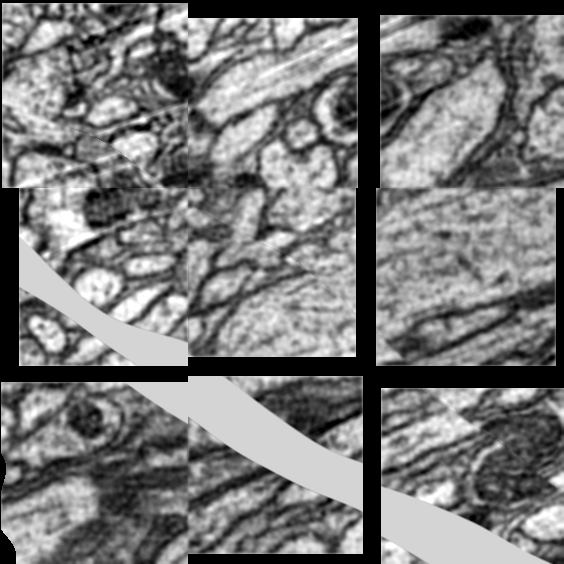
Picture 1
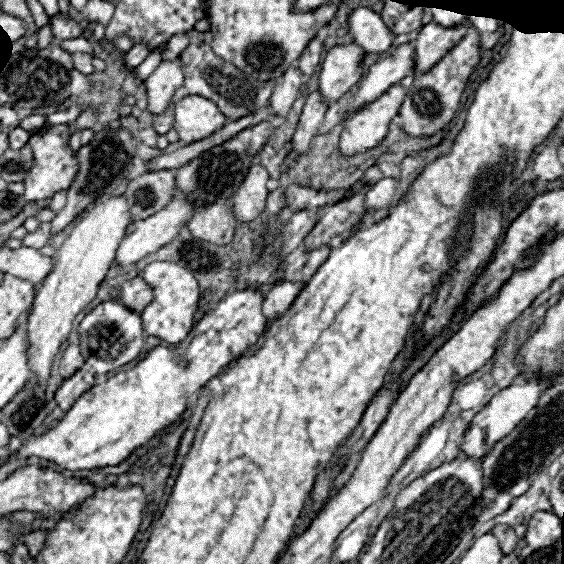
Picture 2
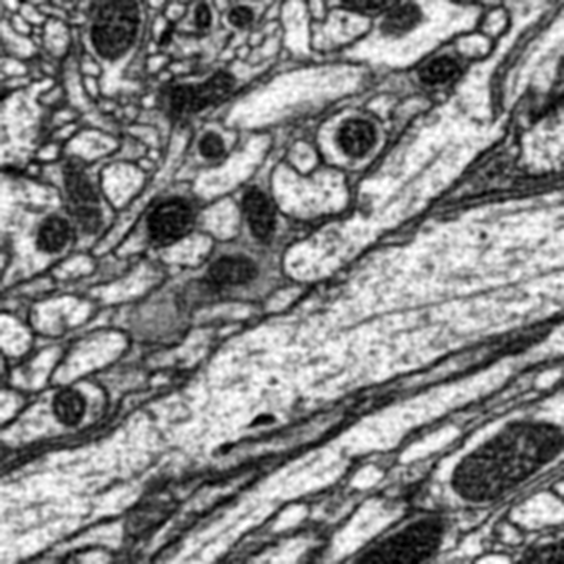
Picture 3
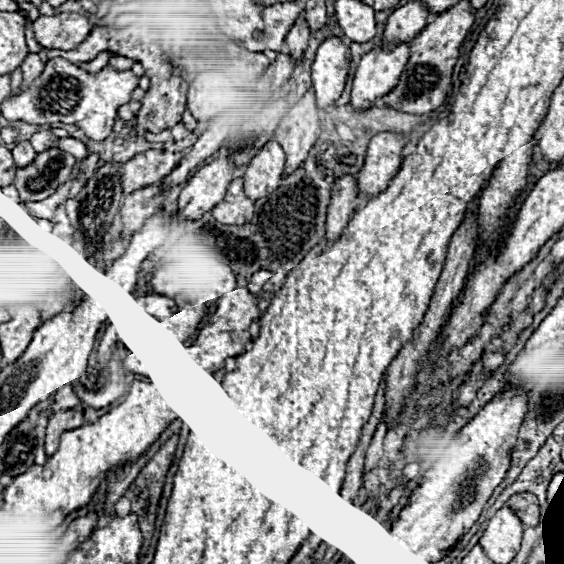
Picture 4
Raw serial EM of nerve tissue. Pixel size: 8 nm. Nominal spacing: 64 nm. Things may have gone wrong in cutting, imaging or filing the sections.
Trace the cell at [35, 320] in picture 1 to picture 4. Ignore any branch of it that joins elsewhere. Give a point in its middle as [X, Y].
[358, 22]

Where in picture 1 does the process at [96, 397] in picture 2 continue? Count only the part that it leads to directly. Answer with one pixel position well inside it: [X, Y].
[455, 121]

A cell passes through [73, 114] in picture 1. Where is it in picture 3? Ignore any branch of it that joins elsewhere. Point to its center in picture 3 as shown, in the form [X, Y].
[51, 152]

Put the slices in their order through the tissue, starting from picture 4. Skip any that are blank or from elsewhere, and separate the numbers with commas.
4, 3, 2, 1

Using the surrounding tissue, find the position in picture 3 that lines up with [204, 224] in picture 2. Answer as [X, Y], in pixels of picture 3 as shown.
[227, 210]

